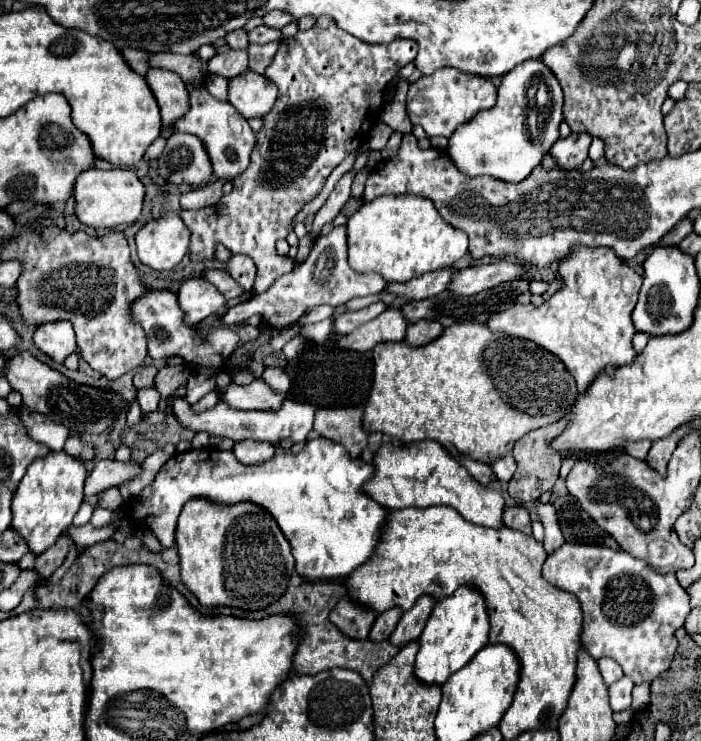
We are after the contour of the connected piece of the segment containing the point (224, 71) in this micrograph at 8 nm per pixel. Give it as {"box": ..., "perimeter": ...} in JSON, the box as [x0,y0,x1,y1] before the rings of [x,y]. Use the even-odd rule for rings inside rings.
{"box":[208,49,248,79],"perimeter":[[[228,49],[226,53],[218,53],[208,63],[210,73],[218,73],[222,77],[232,79],[234,75],[242,75],[248,69],[248,53],[246,49]]]}

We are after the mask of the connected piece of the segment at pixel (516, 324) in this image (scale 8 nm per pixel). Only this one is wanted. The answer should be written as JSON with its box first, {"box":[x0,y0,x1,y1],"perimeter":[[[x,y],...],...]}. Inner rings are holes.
{"box":[488,245,642,393],"perimeter":[[[584,245],[570,247],[570,255],[558,261],[558,273],[562,287],[540,307],[534,307],[532,303],[512,305],[494,313],[488,327],[510,337],[530,339],[558,355],[582,393],[608,365],[622,367],[622,363],[634,359],[636,351],[632,349],[632,337],[636,331],[630,323],[630,313],[636,305],[642,277],[612,249]]]}

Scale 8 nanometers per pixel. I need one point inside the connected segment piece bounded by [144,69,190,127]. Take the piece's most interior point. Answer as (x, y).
(172, 97)

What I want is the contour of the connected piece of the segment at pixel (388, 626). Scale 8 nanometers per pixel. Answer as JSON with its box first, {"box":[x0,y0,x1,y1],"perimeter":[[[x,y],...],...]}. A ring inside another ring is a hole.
{"box":[368,609,402,643],"perimeter":[[[398,609],[384,611],[382,615],[378,615],[376,621],[374,621],[374,625],[372,625],[372,629],[370,629],[368,639],[374,641],[374,643],[386,641],[386,639],[392,635],[392,631],[396,629],[396,625],[398,625],[398,621],[400,621],[400,615],[402,615],[402,613],[400,613]]]}

